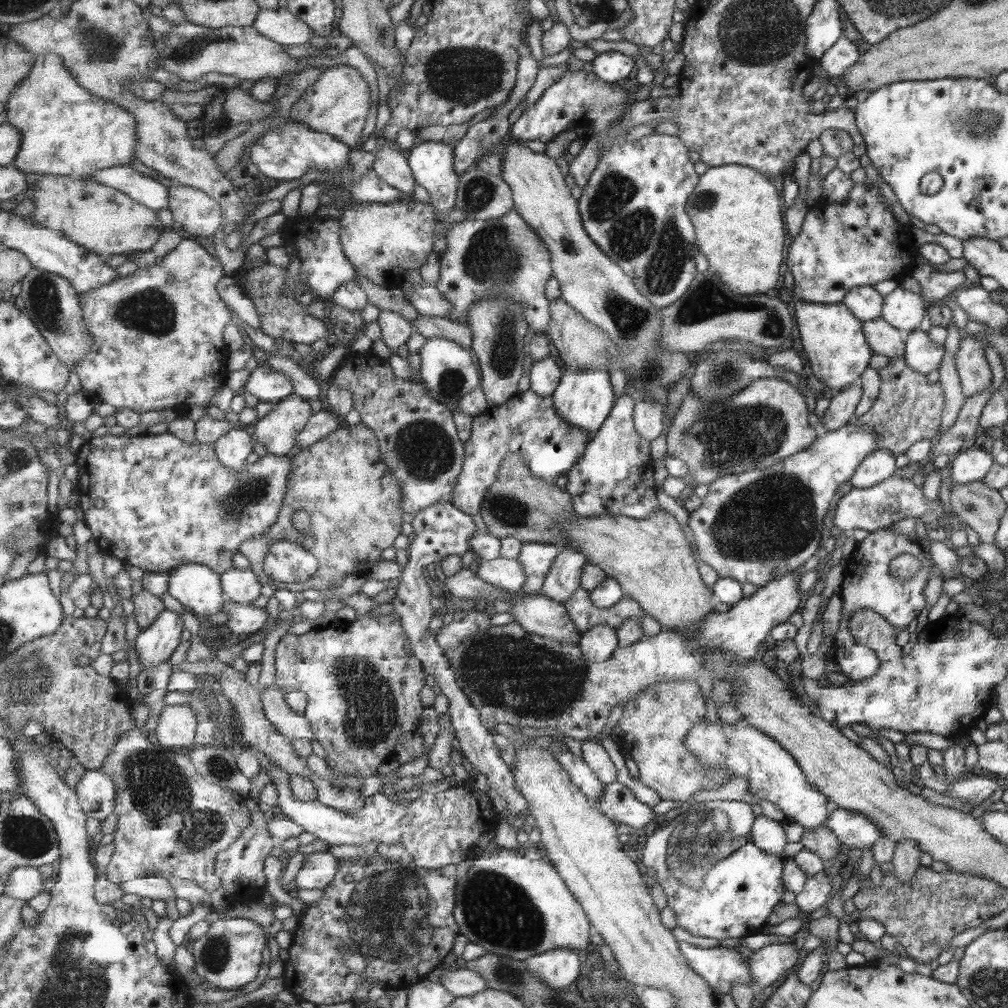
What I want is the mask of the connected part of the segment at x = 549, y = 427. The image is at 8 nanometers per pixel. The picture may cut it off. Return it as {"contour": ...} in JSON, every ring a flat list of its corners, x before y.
{"contour":[[531,389,522,393,519,392,509,402,501,406,492,405,481,416,473,418,471,436,466,441,464,467,453,489,452,503,463,512,470,515,480,515,488,488,496,481,503,459,511,453,521,453,535,476,546,481,557,482,557,478,566,476,569,470,579,462,587,450,589,441,589,434,586,430,561,418,552,396,539,396]]}

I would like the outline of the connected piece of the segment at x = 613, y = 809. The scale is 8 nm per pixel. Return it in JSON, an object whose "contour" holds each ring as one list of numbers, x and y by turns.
{"contour":[[612,782,604,788,603,798,599,800,596,807,611,820,627,824,634,829,643,828,649,821,655,819,656,816,652,813,652,809,637,802,635,794,621,782]]}

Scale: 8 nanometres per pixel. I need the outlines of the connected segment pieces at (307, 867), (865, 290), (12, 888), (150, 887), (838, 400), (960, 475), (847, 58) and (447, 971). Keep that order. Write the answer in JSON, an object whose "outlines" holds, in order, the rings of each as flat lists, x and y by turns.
{"outlines":[[[329,850,309,853,294,878,295,886,305,890,323,891,335,878,339,861]],[[869,285,851,288,842,303,853,317,864,322,877,320,883,311,883,297]],[[20,866,9,875,5,892,13,898,28,901,44,890,43,881,43,875,38,868]],[[168,875,161,877,141,877,129,882,122,882,121,888,126,893,133,893,145,899,176,900,178,898,176,888,168,879]],[[861,384,853,385,851,388,842,389,834,393,823,418,819,420,819,432,825,430,832,431,843,426,855,416,854,410,860,403,859,399,862,393]],[[977,444,964,447,949,461,950,481,953,485,981,480,994,462,992,455]],[[840,37,831,48,818,59,818,67,829,77,840,77,853,62,860,51,847,38]],[[448,966,442,970,438,980,449,992,455,994,456,998,475,996,483,990,488,990,487,981,477,971,469,970,466,967,450,969]]]}

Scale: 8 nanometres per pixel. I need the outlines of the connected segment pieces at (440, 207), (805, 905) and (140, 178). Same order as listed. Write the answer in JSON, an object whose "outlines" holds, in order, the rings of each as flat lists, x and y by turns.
{"outlines":[[[425,141,407,154,414,179,424,187,437,212,456,207,461,177,454,163,454,147,441,141]],[[819,871,806,879,803,890,795,895,795,903,801,909,801,913,806,916,813,910,817,910,819,906,826,904,830,898,829,892,831,892,829,878]],[[129,166,105,168,93,176,85,177,85,180,116,188,133,197,133,200,156,211,169,206,170,187,163,186,161,182,157,182,149,176,143,176,141,172,137,172]]]}

